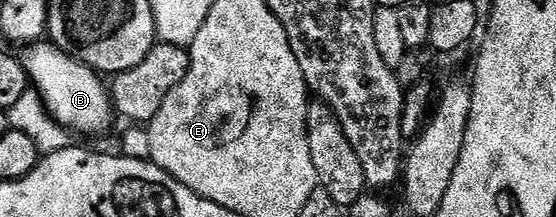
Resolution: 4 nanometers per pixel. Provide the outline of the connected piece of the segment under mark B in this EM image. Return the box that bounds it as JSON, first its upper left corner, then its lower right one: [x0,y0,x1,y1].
[21,42,116,136]

